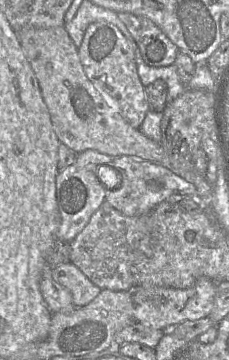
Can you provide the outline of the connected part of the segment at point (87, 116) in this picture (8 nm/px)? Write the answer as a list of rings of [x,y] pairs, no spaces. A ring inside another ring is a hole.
[[[64,26],[54,28],[25,27],[17,32],[22,49],[38,80],[42,98],[49,110],[53,129],[61,143],[75,153],[93,149],[100,153],[119,157],[134,156],[143,160],[160,163],[174,173],[193,183],[197,199],[208,203],[213,196],[213,185],[204,175],[193,169],[174,167],[161,143],[146,137],[139,129],[133,128],[104,99],[102,93],[86,76],[81,64],[78,48]]]

